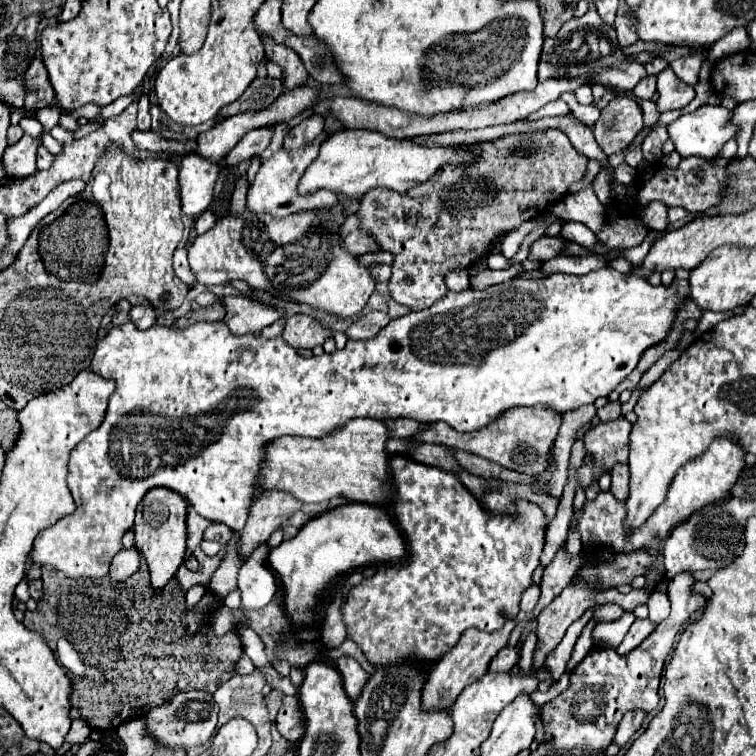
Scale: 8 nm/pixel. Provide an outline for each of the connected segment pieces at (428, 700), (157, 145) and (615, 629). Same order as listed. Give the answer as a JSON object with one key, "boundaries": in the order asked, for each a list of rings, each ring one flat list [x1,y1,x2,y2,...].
{"boundaries":[[[509,620,509,624,505,624,505,628,501,628,501,632,477,632,477,628,469,628,469,632,461,634,461,640,435,664,435,668,431,670,425,688,423,688,423,708,449,708,453,706,453,700,457,700,457,696,461,694,461,690,469,684,473,684,475,680,479,680,481,676,487,674,489,668,489,660,507,646,509,634,515,628,515,620]],[[135,130,133,132,133,142,137,148,141,150,149,150,149,152,167,152,167,154,175,154,175,156,185,156,189,152,193,152,193,148,197,148,197,138,189,140,189,144,181,144,181,142,173,142,173,140,165,140,161,138,157,132,141,132]],[[625,612,615,622,607,622,607,624,601,622,601,624,597,624,595,630,593,630,593,644,597,644,599,640,605,640,611,648,615,648,623,640,623,636,627,634,627,630,629,630,629,626,633,622,635,622,635,614,633,612]]]}

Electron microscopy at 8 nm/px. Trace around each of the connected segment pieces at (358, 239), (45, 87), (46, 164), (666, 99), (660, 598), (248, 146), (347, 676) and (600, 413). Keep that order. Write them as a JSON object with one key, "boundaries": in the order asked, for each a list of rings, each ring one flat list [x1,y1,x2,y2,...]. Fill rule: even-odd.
{"boundaries":[[[349,216,347,222,345,222,345,228,341,230,341,240,345,244,345,248,353,254,353,256,359,256,359,254,367,254,367,252,377,252,377,244,373,244,373,240,369,240,369,236,365,236,365,232,361,232,361,226,359,226,359,220,357,216]],[[37,56,33,60,33,64,29,66,29,70,25,72,25,90,27,90,27,98,25,98,25,112,35,112,35,102,39,100,47,100,49,104,55,100,55,92,49,84,49,74,45,72,43,60]],[[39,146,39,154,37,154,37,170,47,170,51,168,55,156,45,148,45,146]],[[671,68,663,70,657,76,657,92,659,92,659,102,657,102,659,112,679,110,695,98,695,88,683,84]],[[653,592,647,606,649,606,649,620,655,624,663,622,670,614,671,602,665,592]],[[257,128,257,130,251,130,249,134,245,134,241,138,241,142,225,156,227,168,233,168,243,160,249,160,251,156,261,154,269,146,271,136,273,136,273,128]],[[341,656,337,660,337,670,343,674,343,686,349,694,349,698,355,702,367,680,367,672,351,656]],[[619,400,608,401,605,406,597,410,596,416,602,421,607,422,615,420,621,416,622,404]]]}

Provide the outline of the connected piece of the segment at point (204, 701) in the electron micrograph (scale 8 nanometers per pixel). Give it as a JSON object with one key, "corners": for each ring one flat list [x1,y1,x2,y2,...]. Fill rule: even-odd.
{"corners":[[191,690,191,692,181,692,171,702,153,708,145,716,145,722,149,726,149,732,153,736,157,736,157,740,161,740,165,746,169,744,169,748,189,750,191,746,207,744,211,740,215,726,217,726,217,712,219,712,217,702,213,700,213,696,209,692]]}

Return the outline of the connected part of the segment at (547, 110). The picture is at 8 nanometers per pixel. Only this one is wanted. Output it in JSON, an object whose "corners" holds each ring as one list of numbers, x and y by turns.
{"corners":[[559,100,559,102,549,102,543,108,539,108,537,112,533,112,529,116,529,120,539,120,543,116,563,116,563,114,569,114,569,106]]}

